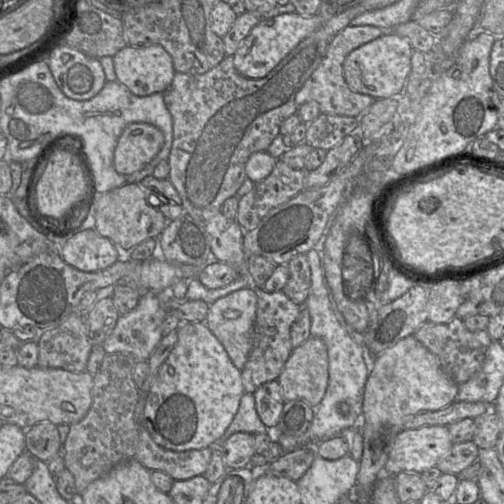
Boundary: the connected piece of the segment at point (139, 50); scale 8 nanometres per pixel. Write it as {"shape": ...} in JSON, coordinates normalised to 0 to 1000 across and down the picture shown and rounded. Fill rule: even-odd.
{"shape":[[[313,87],[250,91],[224,111],[232,161],[270,190],[325,185],[349,145],[335,105]]]}

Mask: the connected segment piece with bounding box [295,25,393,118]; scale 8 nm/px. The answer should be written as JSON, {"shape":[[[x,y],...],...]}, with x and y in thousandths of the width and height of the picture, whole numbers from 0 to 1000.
{"shape":[[[690,50],[677,60],[655,83],[647,109],[607,161],[599,177],[585,192],[587,208],[599,210],[609,202],[627,202],[631,206],[635,226],[671,228],[710,234],[730,212],[734,212],[744,196],[730,188],[712,187],[698,181],[683,155],[681,131],[688,111],[710,93],[748,77],[760,67],[776,67],[780,58],[756,58],[746,52]]]}

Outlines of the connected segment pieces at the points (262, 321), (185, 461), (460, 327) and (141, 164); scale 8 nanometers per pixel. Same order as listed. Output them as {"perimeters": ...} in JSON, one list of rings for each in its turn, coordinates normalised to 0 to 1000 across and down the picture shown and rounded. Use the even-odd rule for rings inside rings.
{"perimeters":[[[[506,571],[510,619],[502,659],[502,685],[494,710],[478,734],[484,776],[504,782],[522,762],[550,754],[581,690],[577,683],[577,647],[589,633],[597,609],[577,597],[562,577],[532,581]]],[[[292,849],[276,859],[274,913],[298,935],[321,935],[345,954],[371,952],[403,942],[421,907],[421,889],[349,897],[312,883]]],[[[909,629],[879,643],[847,637],[829,651],[821,669],[867,708],[877,734],[909,764],[929,756],[950,738],[964,698],[978,677],[966,655],[937,659]]],[[[294,244],[256,246],[234,276],[226,302],[228,337],[258,349],[288,333],[315,304],[325,286],[325,266]]]]}

